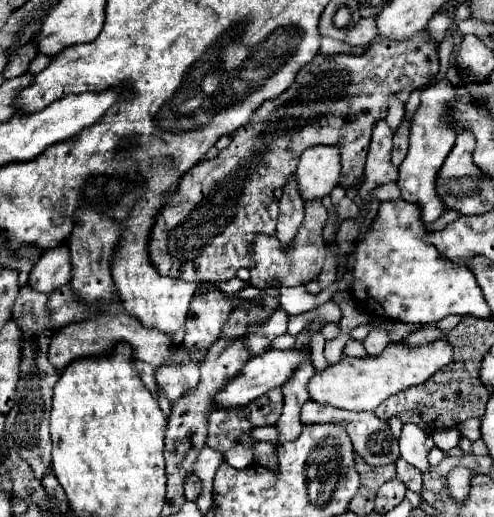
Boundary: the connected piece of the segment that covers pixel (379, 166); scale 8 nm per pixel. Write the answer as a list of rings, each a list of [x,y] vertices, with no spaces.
[[[385,119],[377,121],[365,163],[365,181],[359,189],[363,201],[367,201],[373,189],[377,189],[379,185],[397,181],[399,175],[397,175],[397,167],[391,165],[391,149],[393,149],[391,129],[387,127]]]

